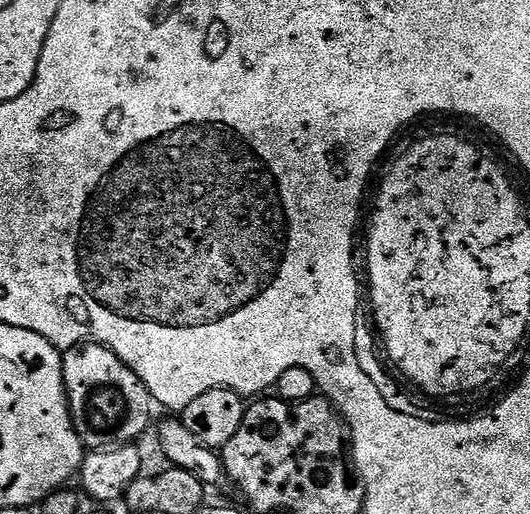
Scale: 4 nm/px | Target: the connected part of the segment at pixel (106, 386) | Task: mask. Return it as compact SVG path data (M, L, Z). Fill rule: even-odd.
M87 341L62 353L62 378L66 384L66 399L70 402L70 415L74 418L74 430L87 450L116 449L120 445L132 445L150 425L152 398L146 384L120 360L107 345Z

